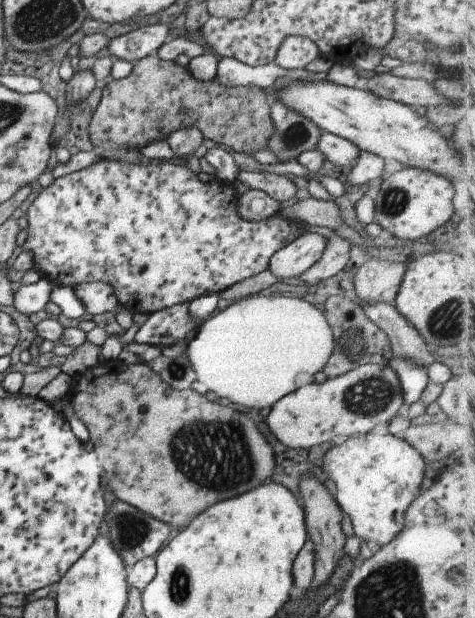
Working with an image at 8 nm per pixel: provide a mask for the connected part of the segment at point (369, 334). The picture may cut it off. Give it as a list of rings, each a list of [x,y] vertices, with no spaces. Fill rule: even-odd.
[[[329,296],[323,304],[322,313],[337,348],[328,357],[321,370],[326,378],[334,378],[339,374],[347,373],[360,365],[369,363],[388,364],[392,358],[391,344],[388,337],[374,326],[365,316],[358,302],[352,302],[344,297]]]

